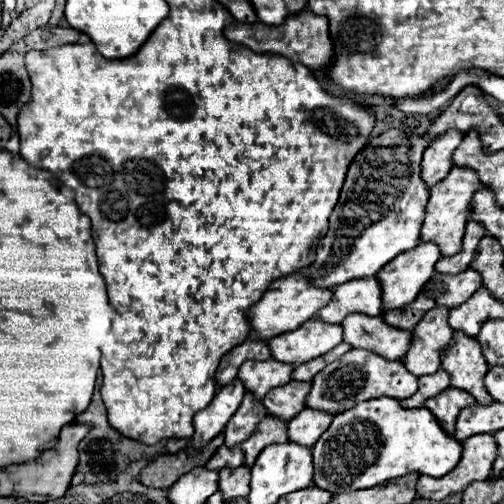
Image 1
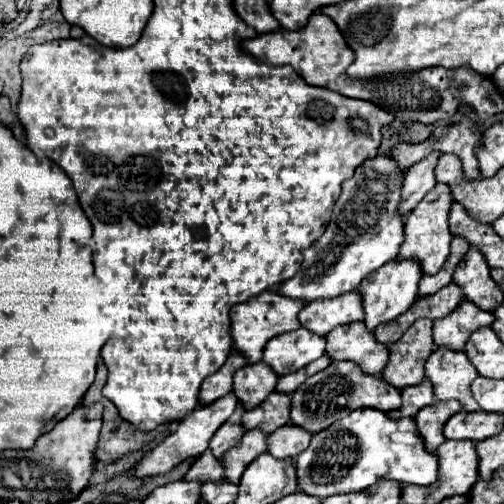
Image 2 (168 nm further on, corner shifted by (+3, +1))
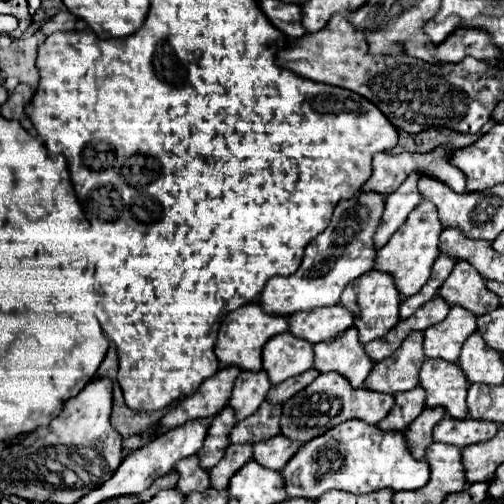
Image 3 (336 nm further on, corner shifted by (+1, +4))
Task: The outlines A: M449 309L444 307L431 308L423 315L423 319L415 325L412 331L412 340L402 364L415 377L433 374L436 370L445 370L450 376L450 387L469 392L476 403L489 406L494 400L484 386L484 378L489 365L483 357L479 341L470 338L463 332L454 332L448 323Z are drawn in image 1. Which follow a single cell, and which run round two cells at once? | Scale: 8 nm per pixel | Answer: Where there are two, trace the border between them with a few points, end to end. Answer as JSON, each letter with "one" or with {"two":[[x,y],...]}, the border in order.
{"A":{"two":[[454,332],[448,344],[441,352],[440,368]]}}

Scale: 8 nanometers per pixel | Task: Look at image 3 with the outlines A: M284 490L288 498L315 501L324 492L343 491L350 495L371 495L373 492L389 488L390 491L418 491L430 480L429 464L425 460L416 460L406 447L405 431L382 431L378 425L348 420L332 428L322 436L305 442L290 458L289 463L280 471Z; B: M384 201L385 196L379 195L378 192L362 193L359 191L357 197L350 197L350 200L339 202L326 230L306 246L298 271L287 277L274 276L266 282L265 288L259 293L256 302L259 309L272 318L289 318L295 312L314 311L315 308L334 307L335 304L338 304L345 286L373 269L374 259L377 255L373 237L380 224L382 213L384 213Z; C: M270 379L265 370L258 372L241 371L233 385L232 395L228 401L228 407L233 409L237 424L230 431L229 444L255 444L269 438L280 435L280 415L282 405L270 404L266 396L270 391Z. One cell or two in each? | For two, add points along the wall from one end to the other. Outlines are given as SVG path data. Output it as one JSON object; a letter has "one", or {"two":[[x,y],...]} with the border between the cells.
{"A":"one","B":"one","C":{"two":[[265,401],[250,415],[237,423]]}}

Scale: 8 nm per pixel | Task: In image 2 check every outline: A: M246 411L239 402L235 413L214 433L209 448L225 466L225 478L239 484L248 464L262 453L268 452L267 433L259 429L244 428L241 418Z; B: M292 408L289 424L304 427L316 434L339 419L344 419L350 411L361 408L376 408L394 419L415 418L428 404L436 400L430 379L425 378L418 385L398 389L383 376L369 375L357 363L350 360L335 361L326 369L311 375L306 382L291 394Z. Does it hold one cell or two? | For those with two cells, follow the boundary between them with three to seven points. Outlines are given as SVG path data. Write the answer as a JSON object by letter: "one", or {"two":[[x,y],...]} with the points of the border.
{"A":{"two":[[246,430],[241,438],[221,458]]},"B":{"two":[[401,389],[401,404],[387,414]]}}

